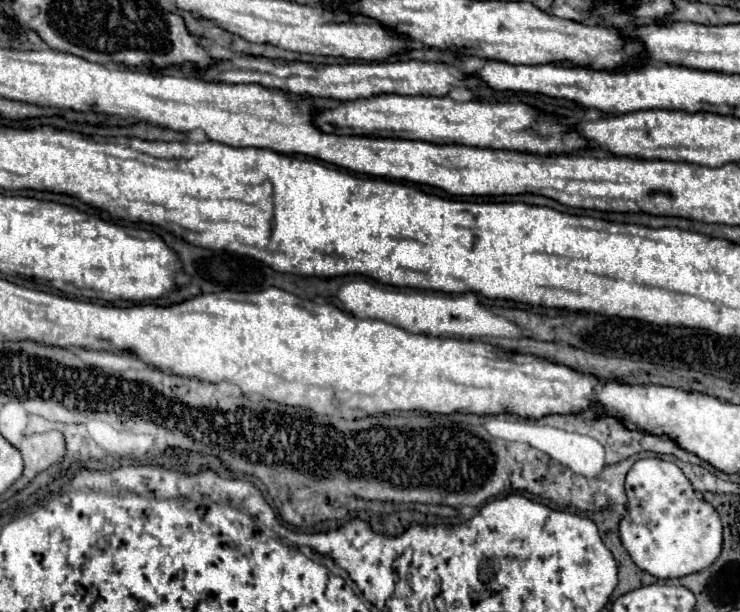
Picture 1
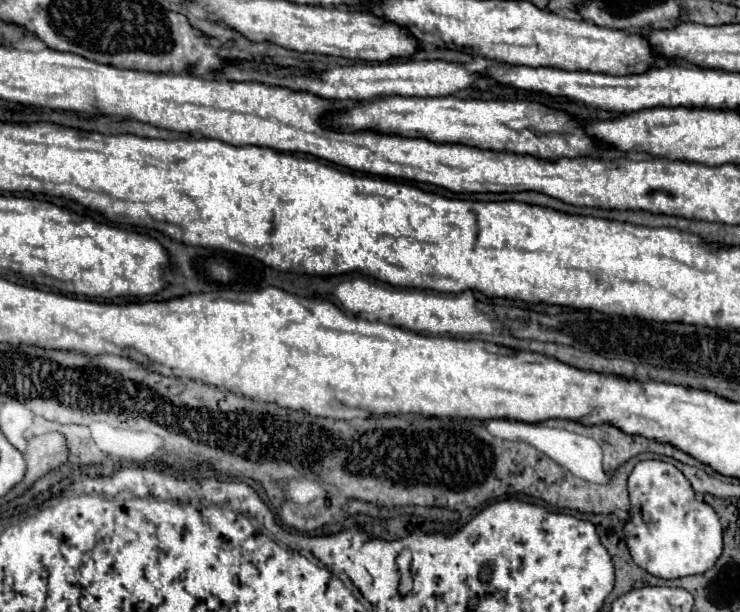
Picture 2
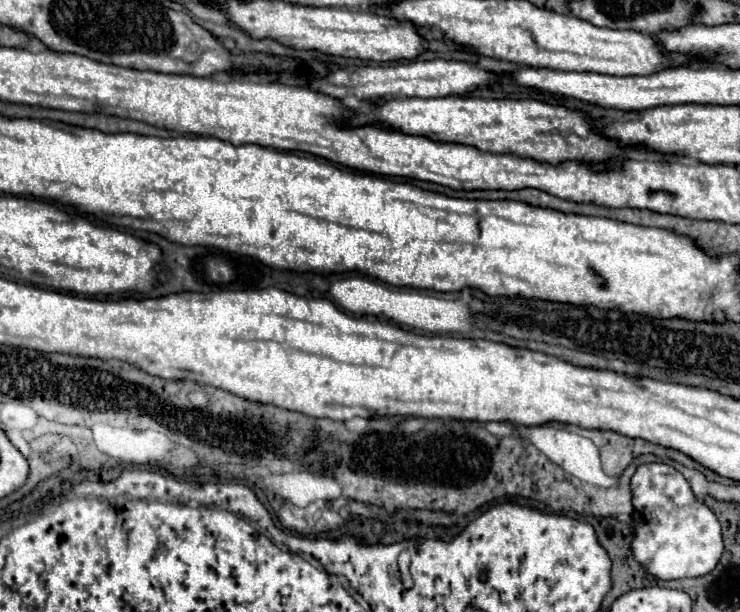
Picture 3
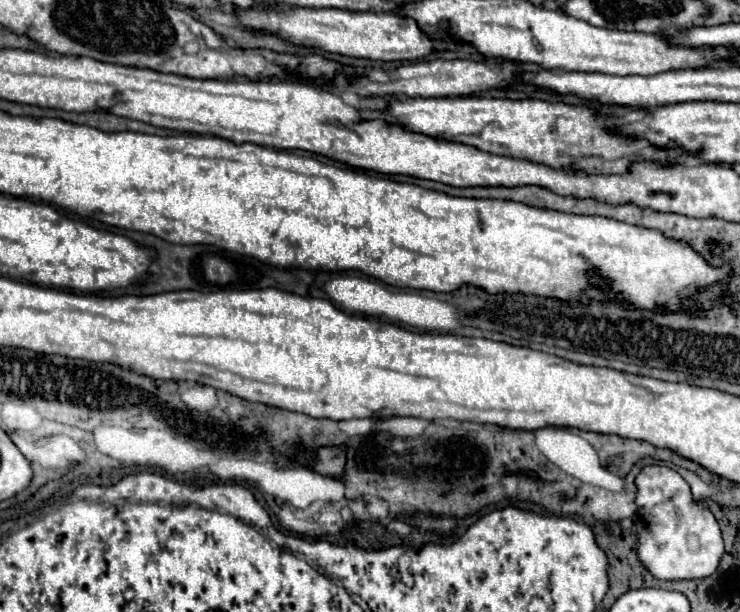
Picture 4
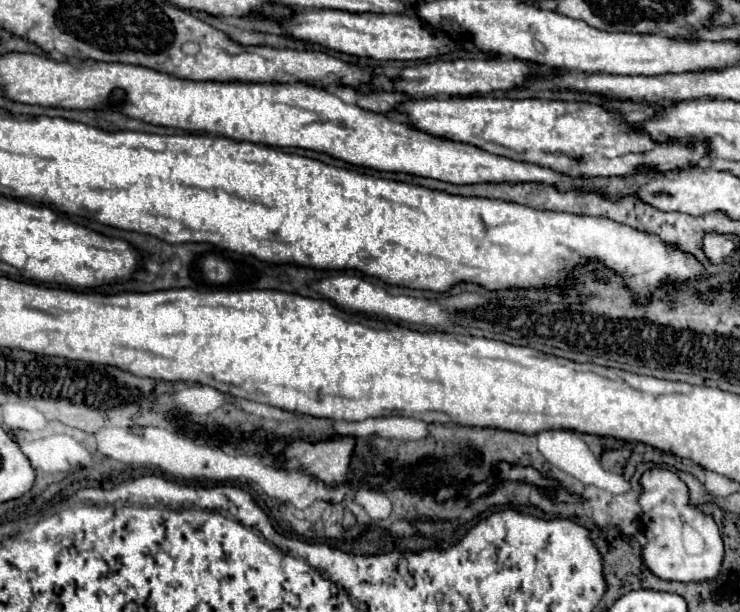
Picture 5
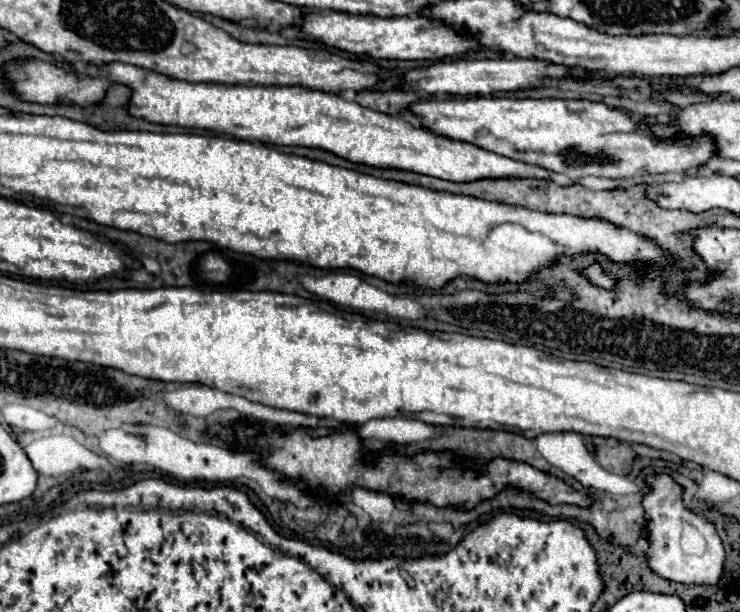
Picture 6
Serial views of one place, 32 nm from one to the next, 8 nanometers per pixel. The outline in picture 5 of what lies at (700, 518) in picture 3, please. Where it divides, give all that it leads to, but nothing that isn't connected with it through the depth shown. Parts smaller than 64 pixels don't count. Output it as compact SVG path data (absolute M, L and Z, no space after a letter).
M654 468L648 470L642 476L642 494L640 494L640 506L644 510L642 514L642 538L646 540L642 548L642 558L646 566L662 580L676 580L676 582L706 582L706 580L716 580L722 568L724 560L724 544L718 532L716 522L712 516L706 516L700 512L700 508L694 508L688 504L688 488L686 484L670 470L664 468Z

